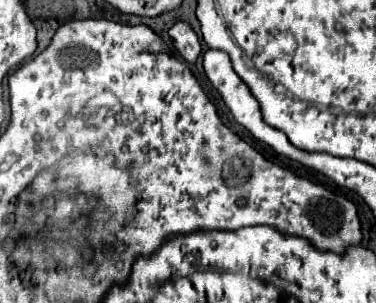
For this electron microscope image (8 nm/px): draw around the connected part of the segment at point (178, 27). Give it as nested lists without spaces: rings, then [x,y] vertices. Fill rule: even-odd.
[[[184,21],[174,23],[174,25],[170,27],[168,35],[172,37],[176,51],[178,51],[188,63],[194,63],[194,61],[198,59],[202,47],[200,47],[200,41],[198,41],[196,33],[192,31],[192,27],[190,27],[188,23],[184,23]]]

